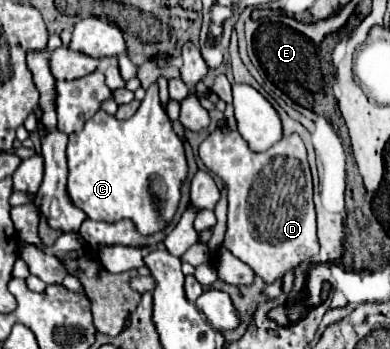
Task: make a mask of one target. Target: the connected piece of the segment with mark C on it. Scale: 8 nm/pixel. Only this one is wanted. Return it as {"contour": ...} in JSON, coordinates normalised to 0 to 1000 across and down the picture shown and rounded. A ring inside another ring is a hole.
{"contour":[[[403,244],[377,255],[372,284],[362,289],[351,324],[336,341],[305,347],[269,318],[249,318],[233,341],[218,347],[208,375],[177,387],[172,410],[172,467],[177,467],[177,524],[172,547],[192,593],[213,599],[228,628],[244,633],[346,633],[356,668],[387,673],[397,662],[428,656],[428,639],[454,605],[464,570],[464,524],[479,507],[479,461],[469,438],[469,404],[449,387],[438,347],[413,307]]]}

